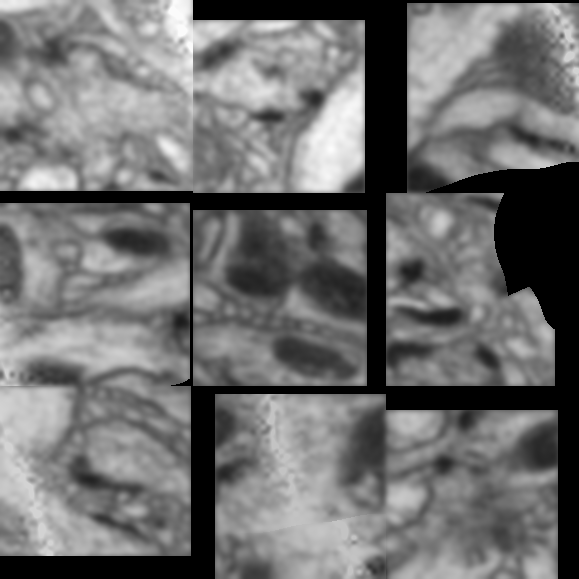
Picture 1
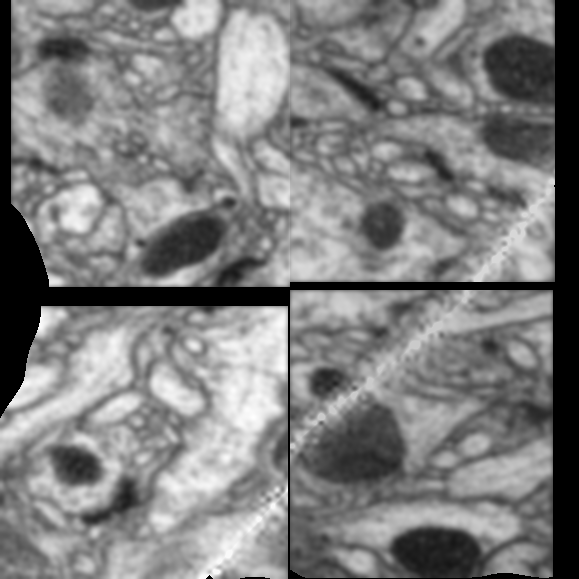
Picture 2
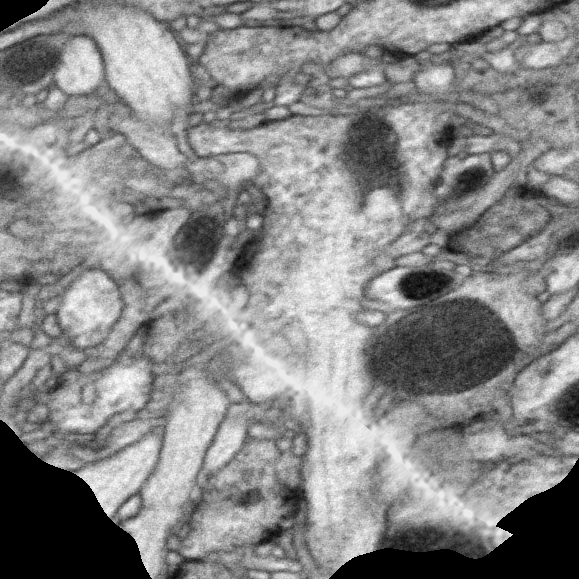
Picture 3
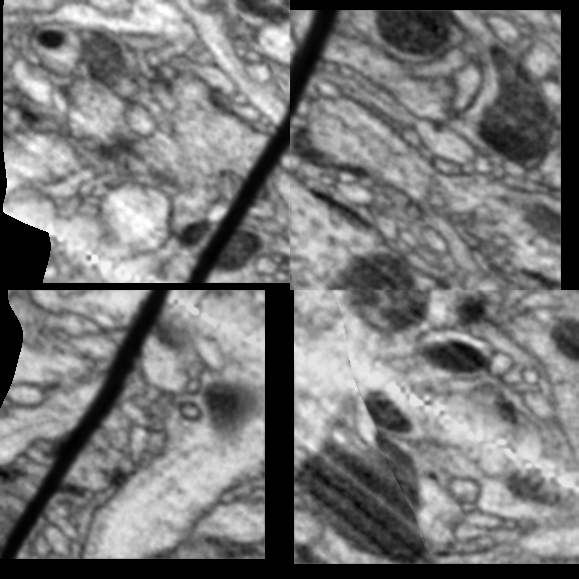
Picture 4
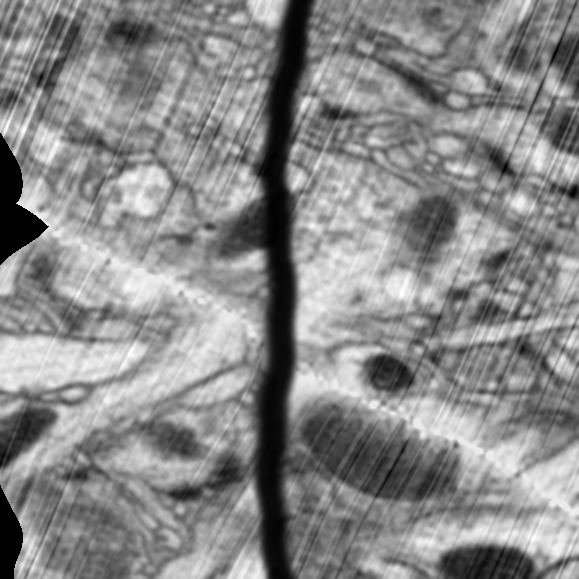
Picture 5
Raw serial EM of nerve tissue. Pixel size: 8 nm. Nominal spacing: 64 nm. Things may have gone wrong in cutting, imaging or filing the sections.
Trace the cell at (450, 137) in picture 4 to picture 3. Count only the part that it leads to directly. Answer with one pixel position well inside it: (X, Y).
(319, 2)

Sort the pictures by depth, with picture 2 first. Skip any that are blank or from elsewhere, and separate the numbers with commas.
2, 5, 3, 1, 4

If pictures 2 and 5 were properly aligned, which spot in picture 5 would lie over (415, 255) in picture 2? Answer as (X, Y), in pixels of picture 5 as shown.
(470, 249)

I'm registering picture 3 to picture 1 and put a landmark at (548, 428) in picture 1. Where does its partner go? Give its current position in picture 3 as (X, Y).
(189, 226)

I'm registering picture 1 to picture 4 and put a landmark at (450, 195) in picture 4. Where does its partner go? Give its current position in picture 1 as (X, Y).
(204, 343)

